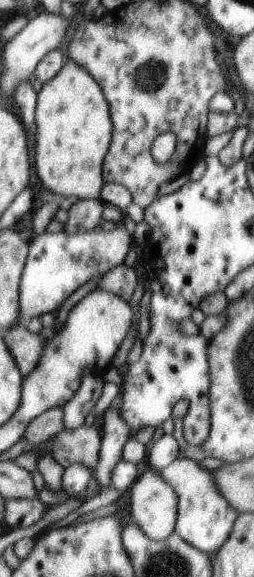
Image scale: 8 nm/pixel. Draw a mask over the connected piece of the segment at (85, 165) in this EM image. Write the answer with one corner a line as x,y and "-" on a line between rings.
71,59
67,60
59,73
45,82
37,94
35,125
35,169
45,189
54,193
57,199
99,199
100,189
105,183
102,163
110,146
113,130
110,107
98,81
84,67
75,64

